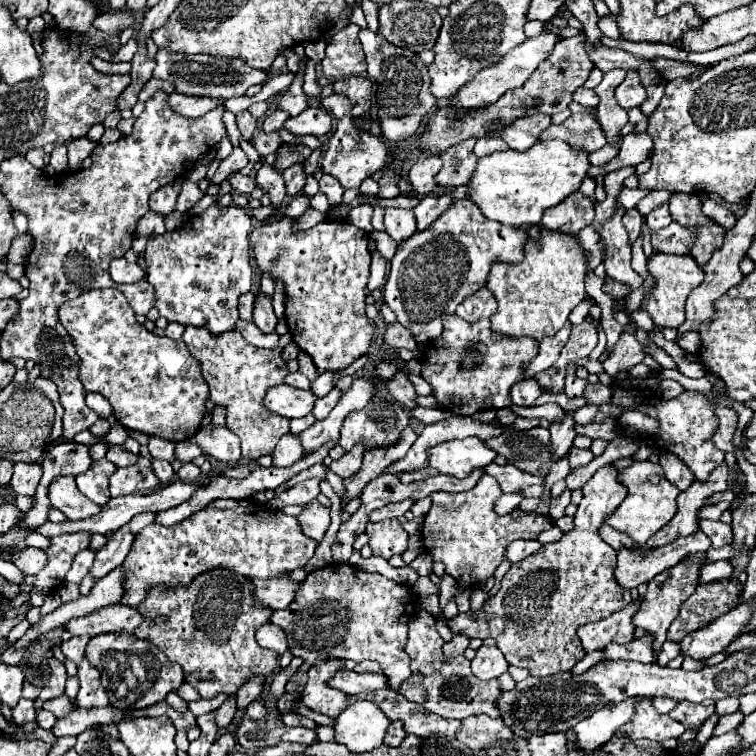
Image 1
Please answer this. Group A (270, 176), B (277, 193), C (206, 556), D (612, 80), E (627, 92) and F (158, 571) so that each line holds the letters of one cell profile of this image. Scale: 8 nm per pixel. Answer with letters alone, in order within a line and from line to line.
A B
C F
D
E

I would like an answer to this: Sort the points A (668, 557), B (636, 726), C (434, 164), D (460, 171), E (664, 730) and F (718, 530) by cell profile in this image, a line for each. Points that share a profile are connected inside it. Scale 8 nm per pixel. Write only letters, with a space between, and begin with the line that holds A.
A
B E
C
D
F

